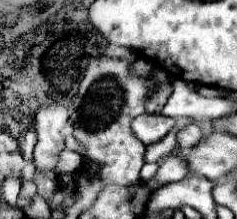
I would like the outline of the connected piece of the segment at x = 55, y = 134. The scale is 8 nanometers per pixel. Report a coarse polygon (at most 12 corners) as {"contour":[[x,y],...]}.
{"contour":[[64,103],[36,113],[36,171],[54,171],[64,151]]}

